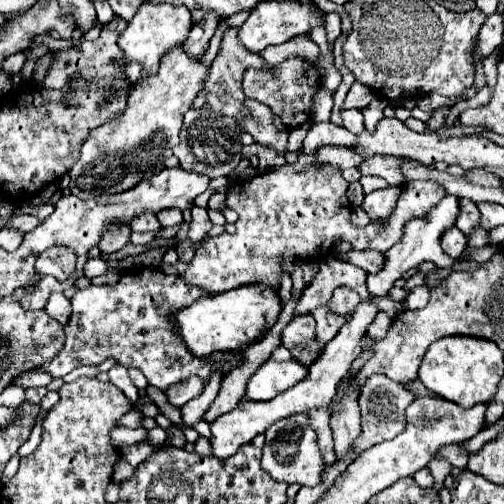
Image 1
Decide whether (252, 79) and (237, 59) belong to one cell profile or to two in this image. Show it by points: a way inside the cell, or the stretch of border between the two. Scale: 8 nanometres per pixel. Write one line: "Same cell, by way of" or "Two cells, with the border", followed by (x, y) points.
Two cells, with the border (246, 99), (246, 96), (244, 95), (244, 93), (242, 93), (242, 79), (245, 70), (247, 68), (256, 68), (256, 70), (277, 70), (277, 65)

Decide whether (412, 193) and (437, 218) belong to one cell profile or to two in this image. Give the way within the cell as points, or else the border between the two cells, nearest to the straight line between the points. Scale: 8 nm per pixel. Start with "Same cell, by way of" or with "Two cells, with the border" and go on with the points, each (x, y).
Two cells, with the border (385, 253), (391, 246), (399, 242), (400, 237), (403, 235), (405, 224), (409, 220), (427, 214), (445, 196), (446, 192)

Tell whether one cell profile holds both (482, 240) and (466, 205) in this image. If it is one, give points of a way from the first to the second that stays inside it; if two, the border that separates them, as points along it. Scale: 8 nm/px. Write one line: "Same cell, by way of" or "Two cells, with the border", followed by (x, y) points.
Two cells, with the border (468, 238), (471, 236), (471, 234), (473, 234), (475, 228), (477, 228), (477, 226), (480, 225)

